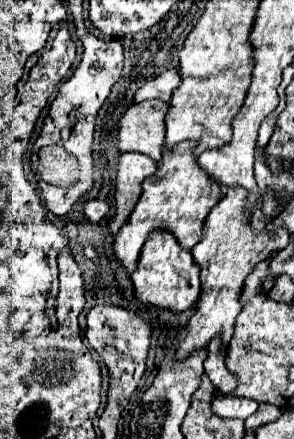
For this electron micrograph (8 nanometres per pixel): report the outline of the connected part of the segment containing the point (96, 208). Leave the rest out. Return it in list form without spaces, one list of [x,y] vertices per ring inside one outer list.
[[[91,199],[91,201],[85,201],[85,203],[83,203],[83,211],[85,211],[85,217],[87,217],[91,223],[99,223],[99,221],[107,215],[109,207],[107,207],[107,203],[101,201],[101,199]]]

